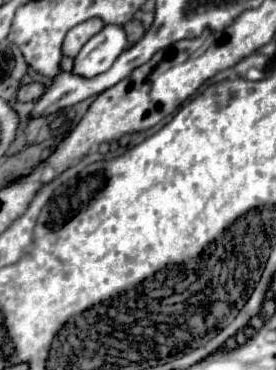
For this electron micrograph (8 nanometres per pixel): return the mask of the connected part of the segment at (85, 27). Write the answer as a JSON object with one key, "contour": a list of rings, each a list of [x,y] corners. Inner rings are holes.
{"contour":[[[89,19],[89,21],[73,27],[67,33],[65,41],[63,41],[63,53],[67,57],[75,57],[79,53],[79,49],[85,45],[85,41],[89,41],[89,37],[93,37],[101,29],[103,29],[103,21],[101,19]]]}

